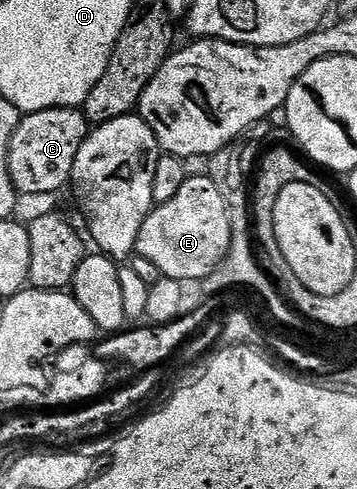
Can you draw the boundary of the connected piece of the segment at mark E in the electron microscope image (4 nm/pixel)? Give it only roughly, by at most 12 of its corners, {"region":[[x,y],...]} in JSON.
{"region":[[209,175],[156,205],[135,252],[164,279],[204,281],[225,259],[229,205]]}

